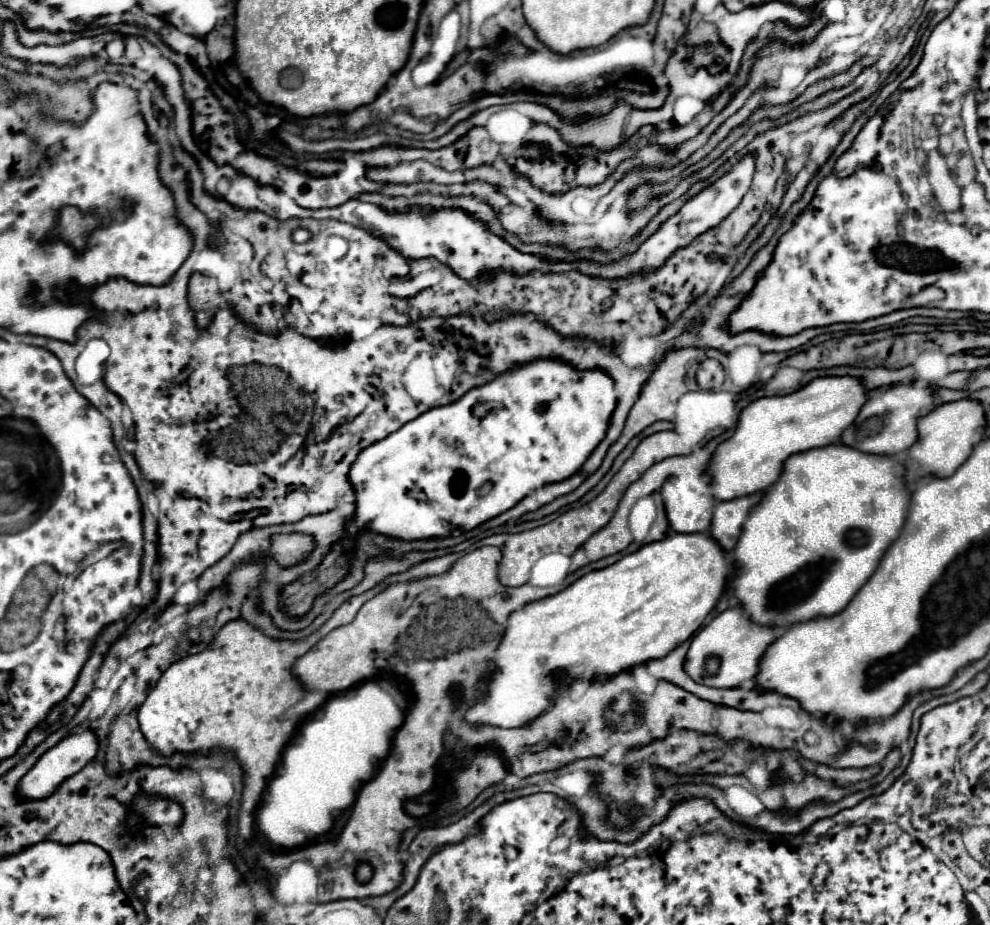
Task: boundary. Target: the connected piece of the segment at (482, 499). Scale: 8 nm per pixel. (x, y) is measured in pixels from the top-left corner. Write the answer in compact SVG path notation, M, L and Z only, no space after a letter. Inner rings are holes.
M537 358L531 362L525 362L523 366L513 366L511 370L495 376L491 382L469 390L463 398L447 404L447 406L437 406L431 408L427 412L423 412L419 418L403 424L397 432L389 434L387 438L371 444L369 448L365 448L357 460L351 466L349 472L349 480L355 488L357 494L357 512L355 512L355 520L349 524L349 532L357 532L361 528L371 528L379 534L387 534L393 538L441 538L441 536L451 536L453 530L473 530L475 526L507 512L509 508L513 508L517 502L521 502L527 494L539 490L545 484L553 484L553 482L563 482L567 478L571 478L571 474L577 474L583 466L583 462L587 462L587 458L591 456L591 452L599 446L599 442L605 438L611 416L617 408L617 400L619 400L619 392L615 388L613 378L601 370L601 368L591 368L591 370L579 370L575 366L571 366L569 362L563 362L559 358ZM475 402L486 402L487 409L483 409L485 418L475 418L471 408Z

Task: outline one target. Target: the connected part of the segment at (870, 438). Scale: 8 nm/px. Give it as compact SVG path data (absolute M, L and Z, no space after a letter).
M893 384L869 392L869 400L861 408L857 420L843 432L841 444L871 452L899 456L917 440L917 422L935 408L935 394L921 384Z

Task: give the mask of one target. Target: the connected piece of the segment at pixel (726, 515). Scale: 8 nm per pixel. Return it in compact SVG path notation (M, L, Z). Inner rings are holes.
M761 492L717 504L711 520L711 536L723 546L725 552L733 552L735 542L739 542L743 522L759 498L763 498Z

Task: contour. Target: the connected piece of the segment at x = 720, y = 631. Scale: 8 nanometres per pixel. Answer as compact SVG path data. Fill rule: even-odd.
M741 606L729 608L721 614L717 614L707 626L703 626L697 636L691 642L691 648L687 652L685 670L687 674L705 686L713 688L735 688L741 686L747 680L753 680L759 672L759 662L779 636L779 630L773 626L759 626L747 618Z

